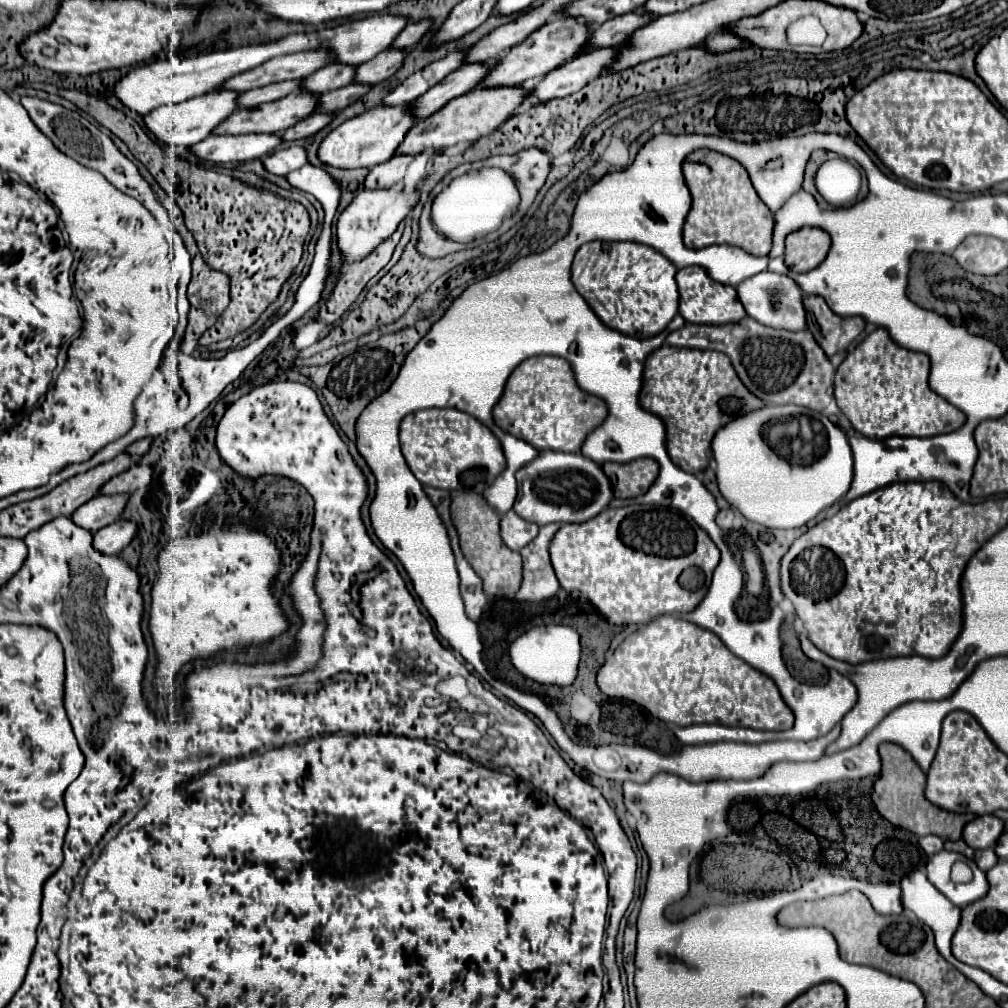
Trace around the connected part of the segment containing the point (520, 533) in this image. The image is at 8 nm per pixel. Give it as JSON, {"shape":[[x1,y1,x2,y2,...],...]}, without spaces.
{"shape":[[512,509,502,515,500,527,502,527,502,539,512,551,520,551,530,541,534,541,538,535,538,529,540,529,536,523,530,523,530,521,524,521,522,517,518,517]]}

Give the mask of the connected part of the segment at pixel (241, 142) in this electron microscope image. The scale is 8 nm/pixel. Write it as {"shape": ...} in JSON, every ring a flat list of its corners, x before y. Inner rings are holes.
{"shape":[[210,135,196,143,192,151,212,163,234,163,266,157,270,151,280,147,280,135]]}

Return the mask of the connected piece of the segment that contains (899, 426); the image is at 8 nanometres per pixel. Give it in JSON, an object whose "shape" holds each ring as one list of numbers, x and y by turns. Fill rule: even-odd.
{"shape":[[886,329,872,331,836,371,834,395,840,411,868,439,888,437,934,437,960,429,966,415,946,399,936,395,928,385,930,359,896,345]]}

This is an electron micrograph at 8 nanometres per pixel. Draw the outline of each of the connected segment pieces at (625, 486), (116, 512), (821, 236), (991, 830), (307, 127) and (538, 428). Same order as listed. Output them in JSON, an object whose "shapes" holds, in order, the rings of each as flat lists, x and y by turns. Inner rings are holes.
{"shapes":[[[650,457,630,463,604,463,602,469,612,481,614,495,622,499,646,493,660,473,660,465]],[[98,495,84,503,82,507,78,507,78,511,72,513,72,521,94,533,118,521,126,503,128,495]],[[802,227,786,237,786,265,792,271,806,273,818,267,830,251,830,235,816,227]],[[982,815,964,827,964,841,974,849,988,849,1004,831,1004,821,996,815]],[[310,115,306,119,302,119,300,123,296,123,296,127,290,127,284,131,282,139,284,141,294,141,294,139,302,139,302,137,310,137,316,135,320,129,324,129,326,125,330,125,332,115]],[[538,355,522,361,510,375,500,401,494,407,494,421,500,429,520,437,536,449,580,451,586,435,608,417,606,403,578,387,572,367,564,357]]]}

